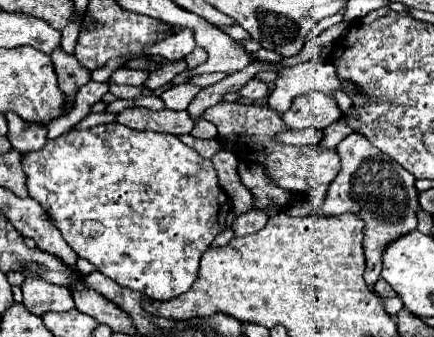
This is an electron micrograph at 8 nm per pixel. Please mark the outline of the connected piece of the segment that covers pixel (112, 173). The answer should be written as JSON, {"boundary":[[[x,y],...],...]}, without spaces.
{"boundary":[[[119,123],[97,125],[97,127],[85,129],[85,131],[69,131],[69,133],[59,135],[53,141],[47,141],[43,149],[23,155],[23,171],[27,173],[29,197],[41,201],[41,205],[49,211],[55,225],[63,233],[63,239],[69,243],[69,247],[77,255],[91,261],[97,267],[97,271],[101,271],[103,275],[107,275],[109,279],[113,279],[121,287],[139,291],[141,295],[149,297],[149,299],[157,299],[157,301],[167,301],[167,299],[173,299],[173,297],[189,291],[189,287],[193,285],[193,279],[197,279],[201,255],[209,249],[215,235],[219,235],[225,229],[225,219],[227,219],[227,213],[229,213],[229,201],[227,201],[227,195],[225,195],[223,187],[217,181],[217,173],[213,169],[211,159],[203,159],[191,147],[185,147],[185,143],[181,143],[171,133],[135,131],[135,129],[129,129],[129,127],[119,125]]]}

